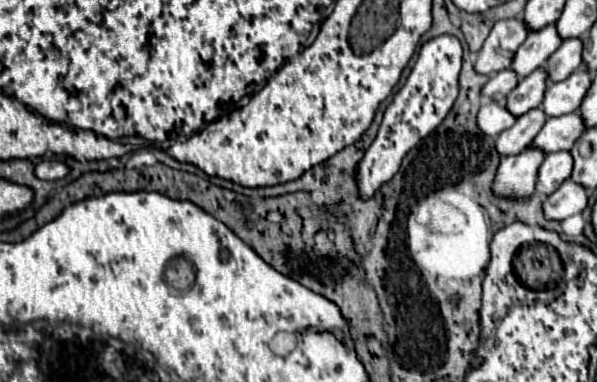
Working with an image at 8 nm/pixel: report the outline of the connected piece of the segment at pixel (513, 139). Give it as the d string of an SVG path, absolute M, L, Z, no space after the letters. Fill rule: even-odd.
M540 108L516 118L514 126L504 130L496 138L498 158L502 160L506 156L514 156L514 154L520 154L522 150L526 150L526 146L532 142L532 136L536 136L536 132L540 132L540 128L544 126L544 120L546 120L546 116Z

